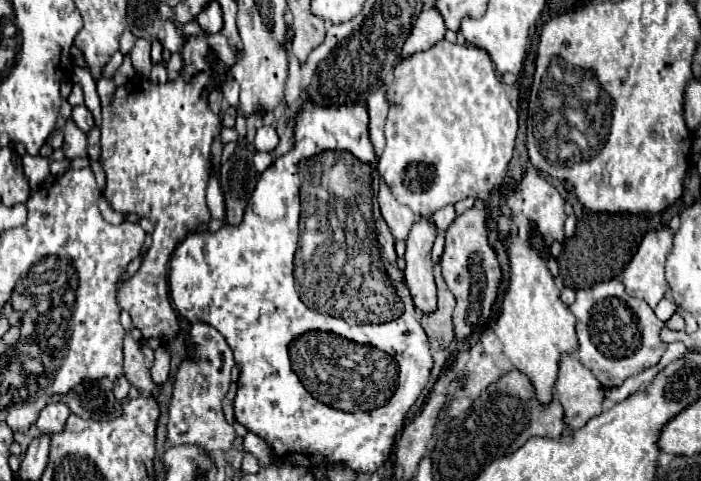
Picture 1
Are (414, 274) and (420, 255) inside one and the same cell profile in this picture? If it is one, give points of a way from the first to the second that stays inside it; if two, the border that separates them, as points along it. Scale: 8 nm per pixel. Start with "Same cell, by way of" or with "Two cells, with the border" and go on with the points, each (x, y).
Same cell, by way of (419, 266)

